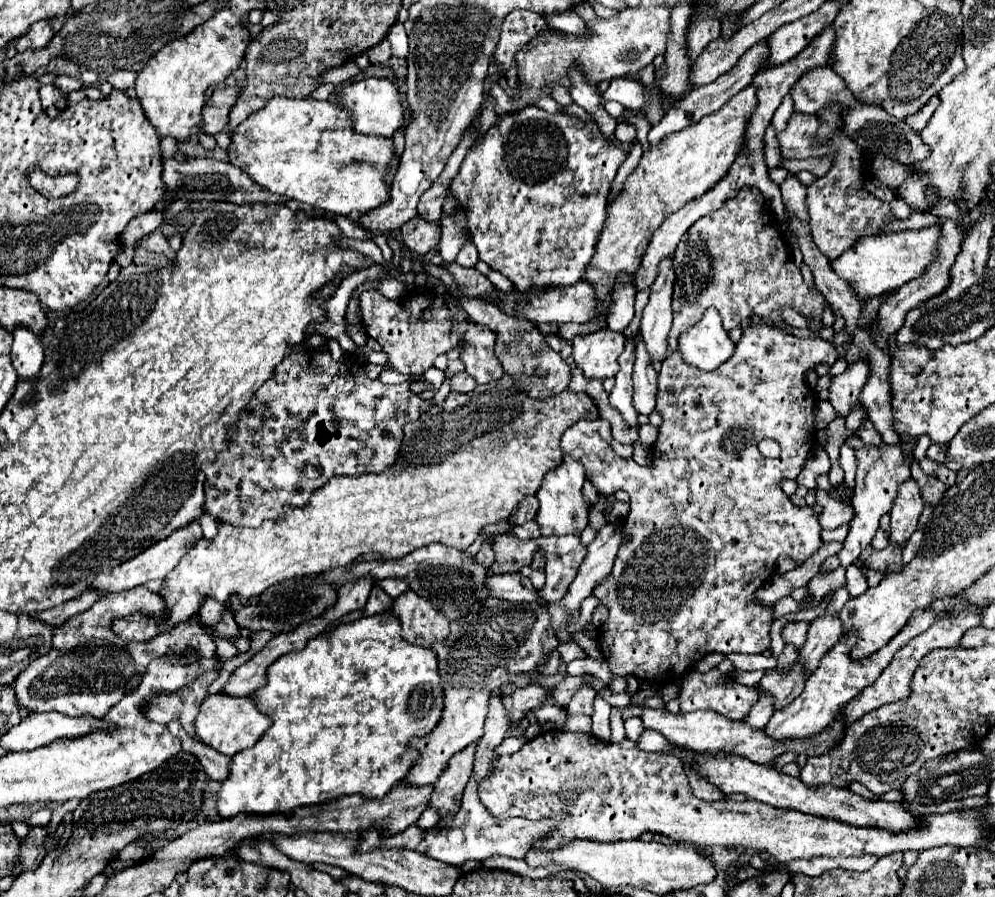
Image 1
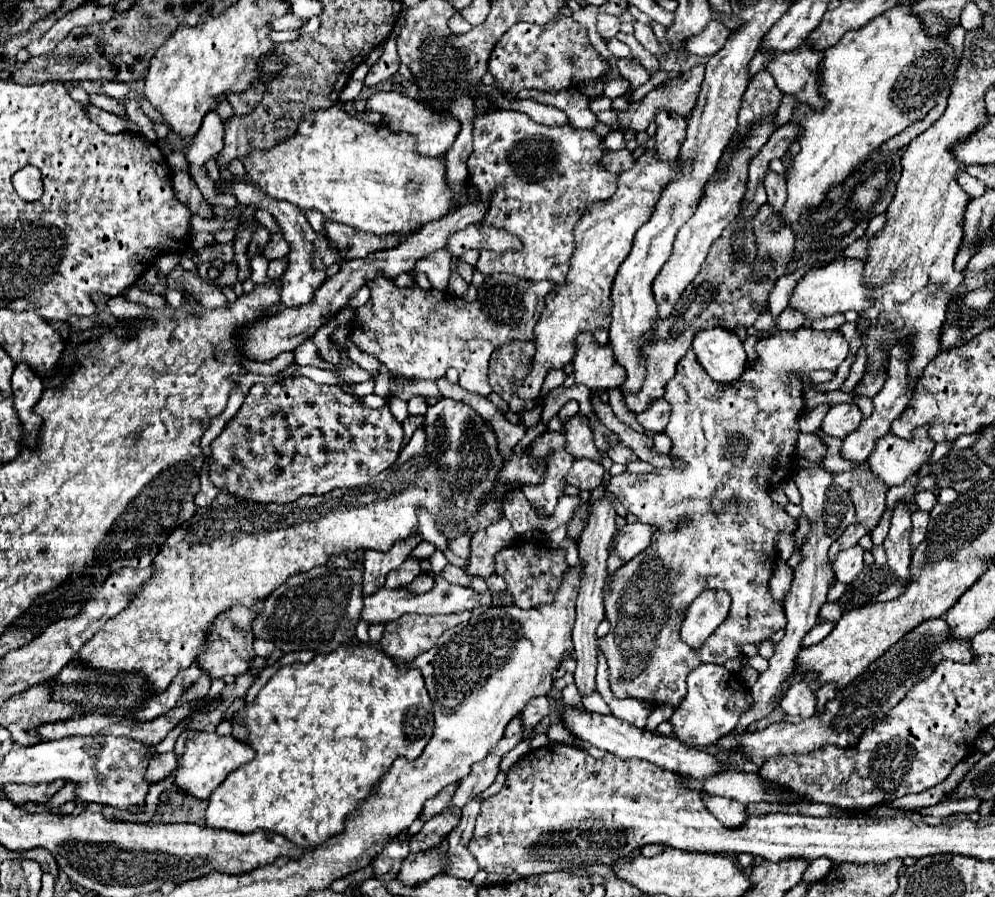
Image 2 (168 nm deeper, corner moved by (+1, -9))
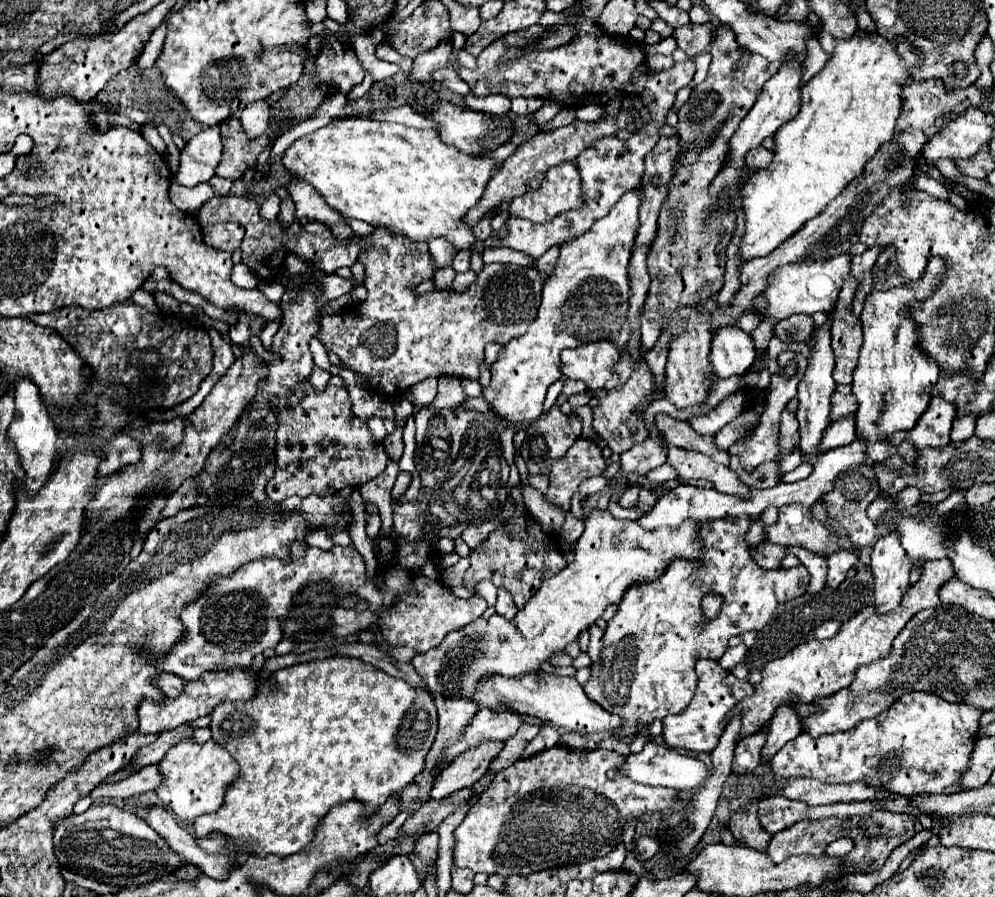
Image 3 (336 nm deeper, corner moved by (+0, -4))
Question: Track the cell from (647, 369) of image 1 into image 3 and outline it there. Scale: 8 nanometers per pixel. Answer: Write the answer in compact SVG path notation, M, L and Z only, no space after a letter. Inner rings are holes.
M657 413L655 415L655 423L659 433L663 433L663 439L671 445L677 447L685 447L685 449L695 449L695 451L703 451L709 457L713 457L717 463L721 465L729 465L729 455L727 451L715 451L713 445L713 437L701 437L697 435L689 423L677 423L675 417L667 415L667 413Z

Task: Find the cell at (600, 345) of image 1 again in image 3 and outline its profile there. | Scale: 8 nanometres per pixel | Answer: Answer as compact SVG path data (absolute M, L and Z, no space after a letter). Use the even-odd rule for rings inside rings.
M611 339L583 343L575 349L561 353L561 373L567 379L579 379L589 389L615 389L619 387L619 375L613 371L621 357L617 343Z

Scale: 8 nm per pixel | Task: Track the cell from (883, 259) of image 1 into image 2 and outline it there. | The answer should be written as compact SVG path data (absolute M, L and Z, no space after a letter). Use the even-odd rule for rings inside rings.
M840 258L836 262L830 262L820 268L810 268L796 284L790 296L790 308L802 312L808 320L818 320L824 316L832 316L836 312L848 312L856 310L862 312L870 306L870 296L864 290L862 282L864 274L864 262L852 260L852 258Z

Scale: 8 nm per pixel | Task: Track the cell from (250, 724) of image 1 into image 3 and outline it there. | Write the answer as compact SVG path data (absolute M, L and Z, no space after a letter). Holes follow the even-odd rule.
M183 739L179 745L169 749L167 757L159 763L159 769L163 773L163 783L157 787L157 795L163 805L177 815L177 819L195 819L203 813L215 813L239 773L239 765L235 765L235 759L219 747L219 743L197 743L195 739Z

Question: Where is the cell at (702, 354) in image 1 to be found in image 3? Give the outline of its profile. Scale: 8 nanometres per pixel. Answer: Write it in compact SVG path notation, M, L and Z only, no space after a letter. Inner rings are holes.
M739 327L719 329L711 339L711 363L719 379L743 375L755 361L753 339Z

